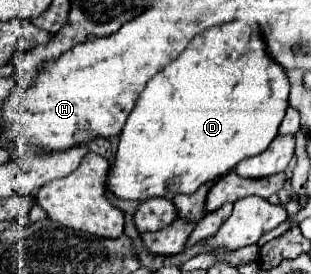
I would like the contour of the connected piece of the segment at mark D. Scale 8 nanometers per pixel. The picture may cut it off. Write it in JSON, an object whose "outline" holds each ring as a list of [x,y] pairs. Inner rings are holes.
{"outline":[[[239,20],[213,26],[197,34],[181,56],[153,76],[141,92],[121,132],[115,166],[109,170],[107,186],[111,186],[115,196],[139,202],[157,196],[173,200],[175,194],[191,194],[201,184],[235,168],[241,160],[263,152],[277,136],[287,106],[289,78],[279,64],[269,60],[261,30],[253,26],[245,32],[245,24]]]}

